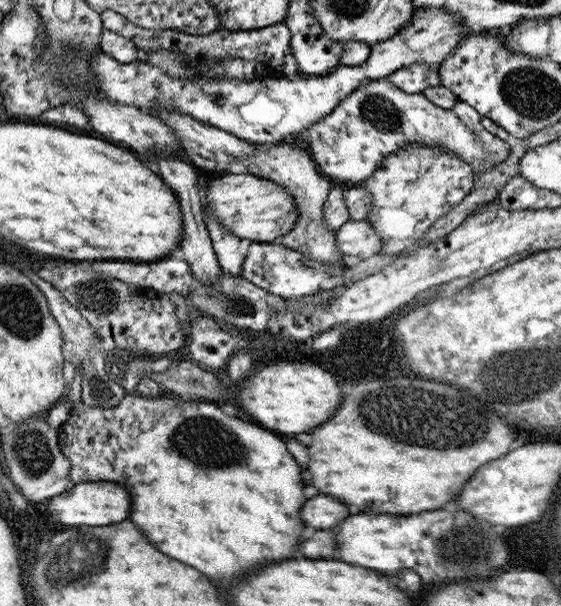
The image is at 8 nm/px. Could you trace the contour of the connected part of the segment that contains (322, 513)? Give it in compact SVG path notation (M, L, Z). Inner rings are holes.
M314 496L308 500L308 510L304 510L304 518L308 518L308 526L318 530L336 528L342 520L350 516L350 508L330 496Z

